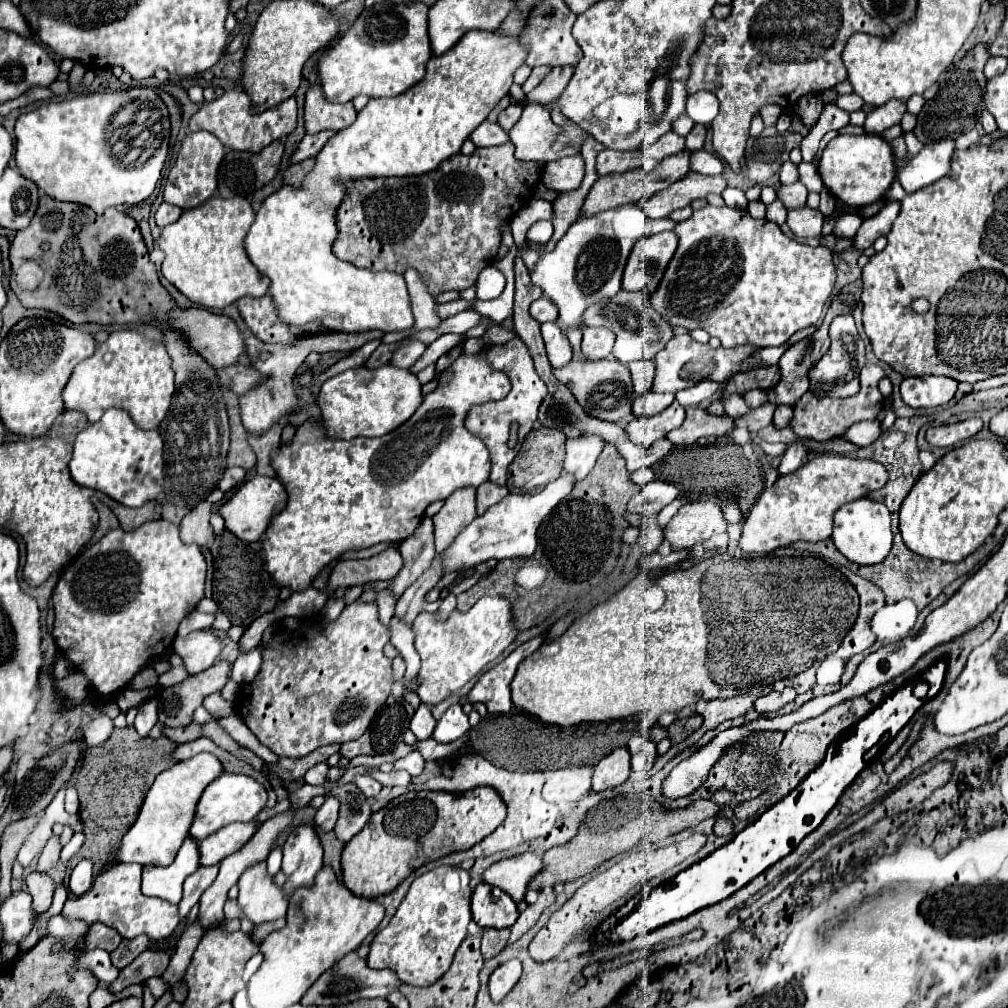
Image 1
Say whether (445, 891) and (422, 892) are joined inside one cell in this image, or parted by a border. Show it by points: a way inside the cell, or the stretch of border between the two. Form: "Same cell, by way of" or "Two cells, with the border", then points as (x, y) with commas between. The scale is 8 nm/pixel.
Same cell, by way of (434, 895)

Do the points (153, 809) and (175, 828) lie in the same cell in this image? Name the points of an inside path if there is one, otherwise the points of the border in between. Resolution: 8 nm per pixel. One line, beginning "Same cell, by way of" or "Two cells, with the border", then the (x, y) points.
Same cell, by way of (163, 822)

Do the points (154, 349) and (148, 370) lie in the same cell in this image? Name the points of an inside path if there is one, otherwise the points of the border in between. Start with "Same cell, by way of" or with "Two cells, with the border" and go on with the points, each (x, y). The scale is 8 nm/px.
Same cell, by way of (160, 362)

